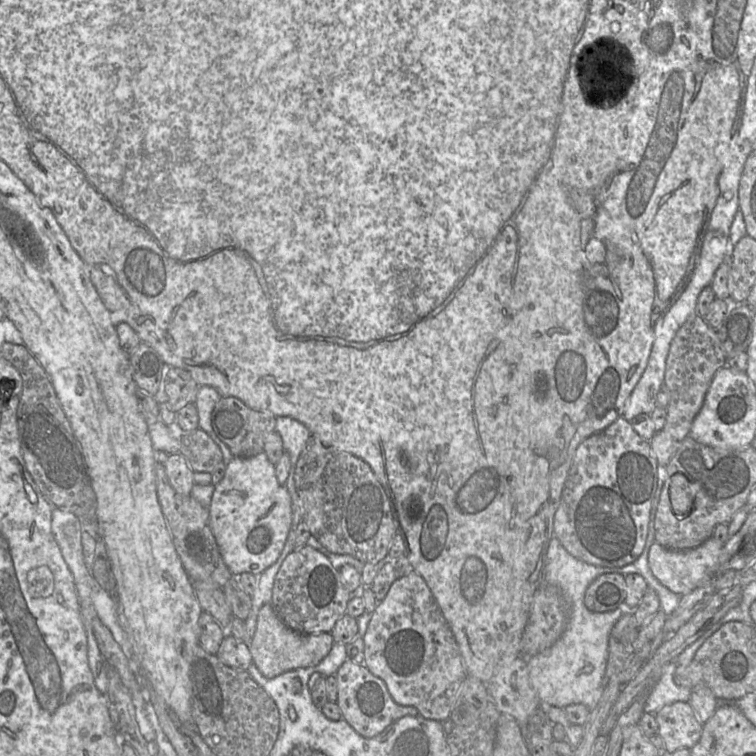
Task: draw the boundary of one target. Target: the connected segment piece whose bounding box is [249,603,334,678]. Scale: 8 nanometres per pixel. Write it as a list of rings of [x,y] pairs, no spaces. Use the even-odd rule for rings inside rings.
[[[267,603],[258,612],[249,650],[252,662],[261,674],[274,678],[286,671],[316,666],[328,655],[333,643],[334,639],[330,633],[301,634],[291,630],[277,616],[271,603]]]

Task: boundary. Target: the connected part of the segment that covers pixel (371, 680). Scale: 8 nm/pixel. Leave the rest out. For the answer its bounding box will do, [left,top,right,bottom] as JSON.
[335,659,418,738]

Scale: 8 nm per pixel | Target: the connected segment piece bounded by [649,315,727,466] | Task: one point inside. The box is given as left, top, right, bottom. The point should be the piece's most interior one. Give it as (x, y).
(695, 355)

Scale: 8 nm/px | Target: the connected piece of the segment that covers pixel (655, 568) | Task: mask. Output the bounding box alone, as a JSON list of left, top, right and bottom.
[648,536,724,595]

